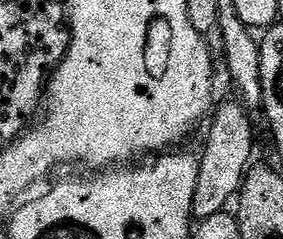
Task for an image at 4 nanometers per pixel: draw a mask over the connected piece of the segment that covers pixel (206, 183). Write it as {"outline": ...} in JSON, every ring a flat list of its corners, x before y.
{"outline":[[233,99,225,105,217,104,211,114,212,126,208,129,208,138,204,141,204,153,199,154,200,170,198,187,194,187,192,216,203,219,218,215,229,208,228,200,239,194,248,170,253,164,252,148,256,145,256,133,252,130,249,110,239,100]]}

